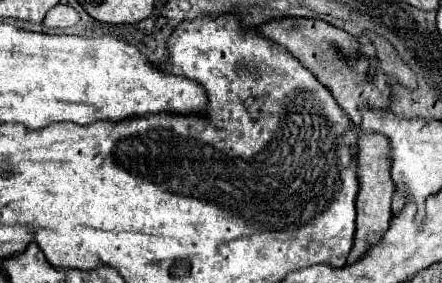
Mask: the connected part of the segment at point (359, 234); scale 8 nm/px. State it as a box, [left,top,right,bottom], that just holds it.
[348,132,394,264]

